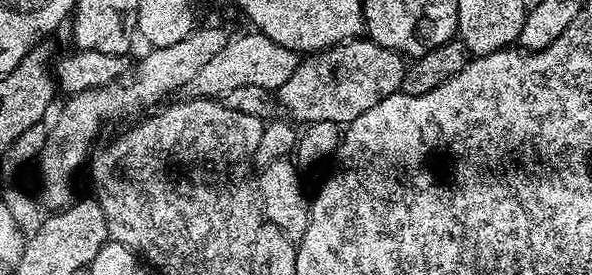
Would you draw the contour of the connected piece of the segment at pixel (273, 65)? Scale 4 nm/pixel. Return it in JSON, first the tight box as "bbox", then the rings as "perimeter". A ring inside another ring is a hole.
{"bbox":[184,33,299,100],"perimeter":[[[252,33],[245,34],[242,38],[230,37],[227,45],[185,85],[184,97],[217,100],[243,84],[251,84],[270,92],[276,92],[283,84],[287,84],[287,80],[291,80],[291,72],[295,72],[299,64],[298,51],[283,48],[283,44],[275,44],[275,40],[271,40],[266,34]]]}

